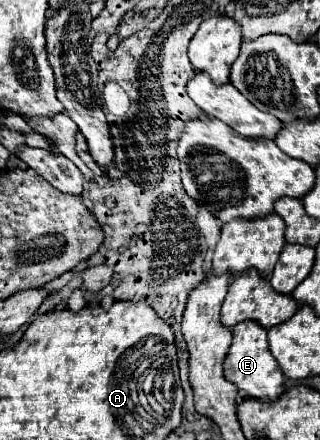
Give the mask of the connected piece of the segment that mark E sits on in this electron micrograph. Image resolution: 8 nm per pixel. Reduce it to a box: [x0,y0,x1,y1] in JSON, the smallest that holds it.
[225,321,285,401]

